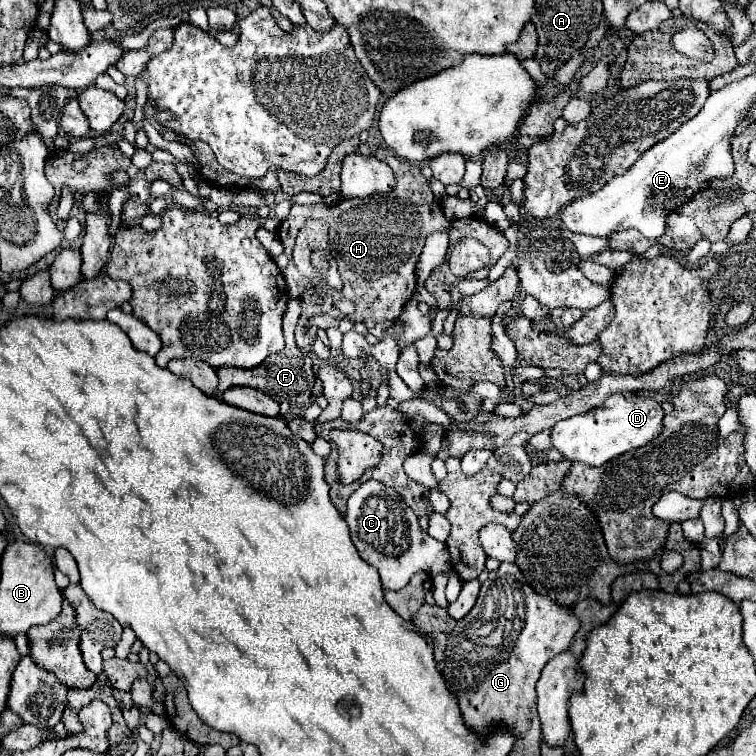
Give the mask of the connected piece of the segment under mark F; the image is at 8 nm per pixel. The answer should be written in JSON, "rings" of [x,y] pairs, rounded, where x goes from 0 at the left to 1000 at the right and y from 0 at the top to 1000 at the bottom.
{"rings":[[[382,394],[380,409],[374,418],[374,443],[377,443],[377,462],[374,464],[356,470],[345,483],[340,483],[335,488],[290,485],[287,488],[287,496],[290,496],[290,520],[300,517],[303,512],[324,509],[324,512],[335,512],[335,515],[343,515],[343,517],[353,520],[366,533],[380,530],[385,536],[406,538],[411,533],[411,517],[414,517],[414,509],[417,509],[417,493],[414,493],[414,472],[411,472],[411,467],[398,464],[393,459],[393,454],[390,454],[389,438],[398,413],[399,409],[394,397]]]}

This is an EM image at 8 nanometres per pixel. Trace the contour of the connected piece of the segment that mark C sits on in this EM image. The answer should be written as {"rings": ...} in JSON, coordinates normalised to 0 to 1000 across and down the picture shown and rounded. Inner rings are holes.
{"rings":[[[501,636],[480,639],[459,663],[456,689],[464,702],[467,721],[472,724],[480,742],[493,747],[507,769],[507,779],[530,779],[552,755],[565,755],[570,761],[591,758],[597,753],[594,726],[586,716],[573,713],[557,700],[546,673],[536,668],[530,655],[504,642]],[[541,681],[541,687],[536,684]]]}

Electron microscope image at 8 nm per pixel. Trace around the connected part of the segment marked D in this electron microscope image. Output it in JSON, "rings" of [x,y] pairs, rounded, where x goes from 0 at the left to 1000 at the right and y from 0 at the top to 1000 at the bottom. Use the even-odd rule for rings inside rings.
{"rings":[[[811,520],[779,546],[737,557],[729,570],[729,583],[737,597],[742,597],[753,610],[769,610],[774,615],[790,618],[808,610],[816,602],[845,594],[874,575],[877,565],[877,541],[874,536],[856,522],[843,520]]]}

